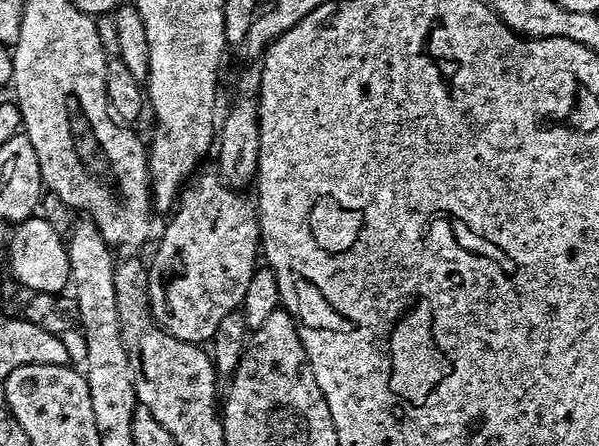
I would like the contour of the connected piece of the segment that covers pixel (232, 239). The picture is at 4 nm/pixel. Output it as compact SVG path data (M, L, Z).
M218 172L202 173L184 184L170 214L171 222L163 229L155 266L150 266L147 278L147 304L156 323L177 339L196 343L210 342L221 319L240 308L245 287L249 287L249 279L257 268L255 256L258 258L261 253L259 218L254 204L243 195L237 195L236 190L219 178Z

